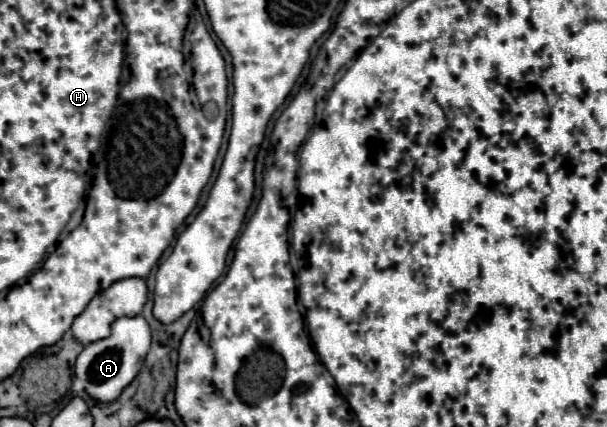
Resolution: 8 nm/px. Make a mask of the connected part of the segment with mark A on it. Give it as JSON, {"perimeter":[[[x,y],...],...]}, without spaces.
{"perimeter":[[[141,315],[121,317],[113,323],[111,335],[107,339],[93,341],[81,351],[81,355],[75,361],[75,377],[83,383],[83,389],[91,399],[111,403],[121,395],[121,391],[135,379],[139,369],[143,367],[149,345],[151,345],[151,327],[147,325],[147,321]]]}

